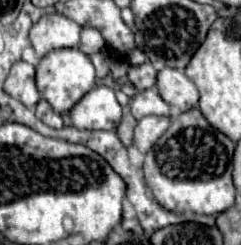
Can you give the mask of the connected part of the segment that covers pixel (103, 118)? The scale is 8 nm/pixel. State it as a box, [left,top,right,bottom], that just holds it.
[68,85,122,133]

